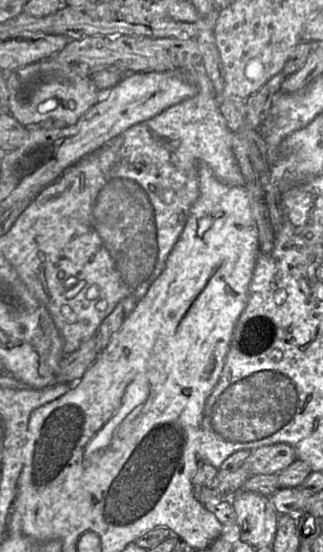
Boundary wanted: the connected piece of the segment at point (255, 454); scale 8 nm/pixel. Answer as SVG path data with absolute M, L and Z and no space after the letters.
M285 443L267 445L251 451L241 468L252 476L277 474L290 466L297 455L293 447Z

